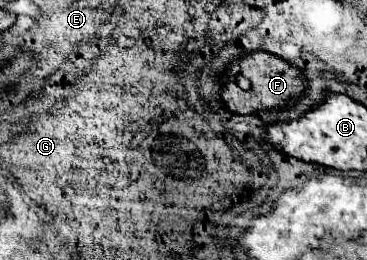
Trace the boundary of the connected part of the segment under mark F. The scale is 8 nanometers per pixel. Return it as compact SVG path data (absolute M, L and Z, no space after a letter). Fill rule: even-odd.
M255 51L239 61L233 61L233 65L227 71L227 79L223 81L223 103L231 113L257 113L257 111L271 111L271 109L285 109L291 107L303 93L307 91L307 81L299 67L287 63L281 57L275 57L265 51ZM245 77L251 81L251 89L241 89L239 79Z

